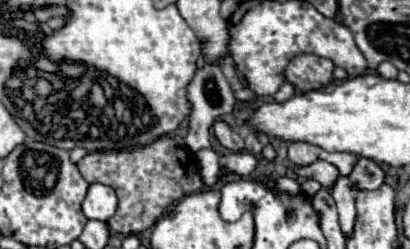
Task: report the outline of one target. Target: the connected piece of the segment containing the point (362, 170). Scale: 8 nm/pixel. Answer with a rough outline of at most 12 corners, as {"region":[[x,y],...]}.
{"region":[[359,158],[349,178],[359,190],[377,190],[385,172]]}

